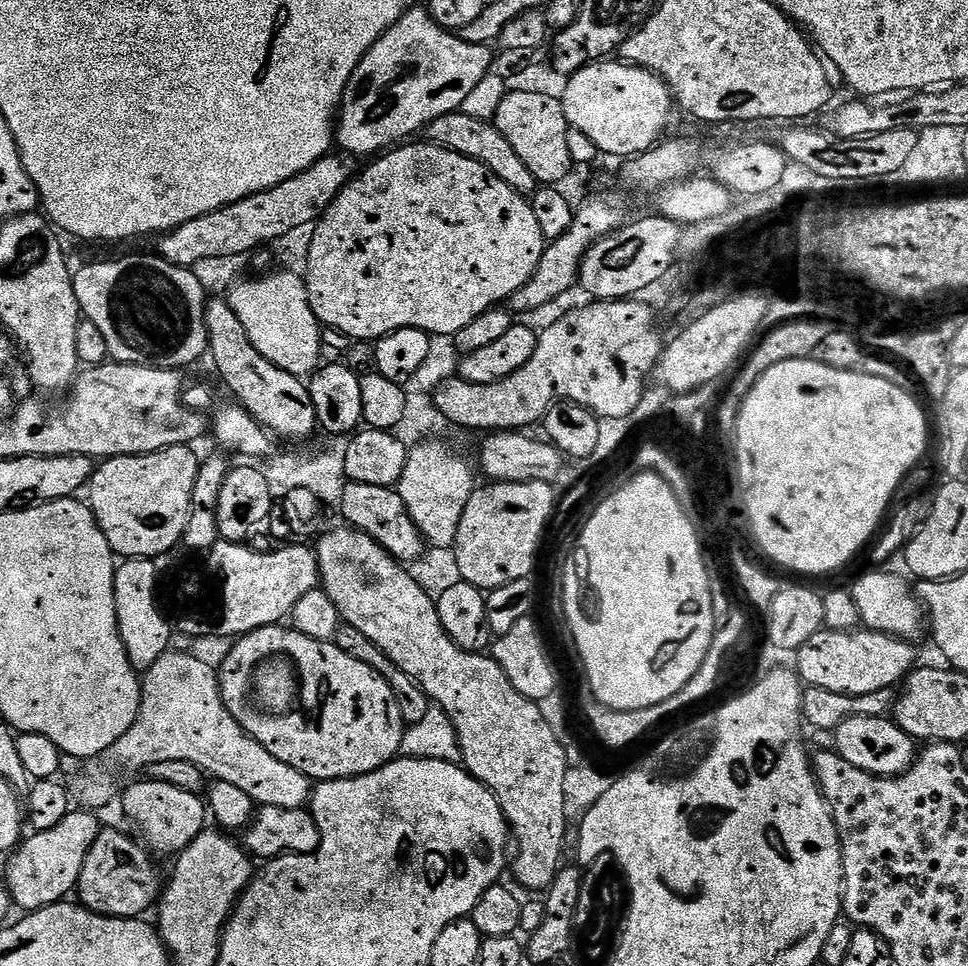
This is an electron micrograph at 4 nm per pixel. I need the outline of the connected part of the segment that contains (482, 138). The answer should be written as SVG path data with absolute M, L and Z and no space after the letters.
M462 111L451 112L430 122L426 129L426 136L431 143L440 148L446 148L449 152L457 152L486 166L495 176L502 178L502 182L506 182L506 186L510 186L510 190L514 190L518 195L531 198L536 193L538 182L534 178L534 174L530 174L526 162L522 162L522 158L518 158L514 146L510 146L510 142L506 142L506 138L502 138L495 123L470 118L470 114Z

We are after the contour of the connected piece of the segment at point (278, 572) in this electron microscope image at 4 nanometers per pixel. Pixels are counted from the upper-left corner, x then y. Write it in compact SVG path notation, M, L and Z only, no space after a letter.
M217 540L206 559L220 568L220 592L228 604L228 616L220 628L188 628L183 635L188 638L239 638L259 628L270 628L287 621L294 606L310 590L320 584L320 567L315 551L303 548L303 543L292 542L289 548L276 548L273 552L259 552L256 548L234 540Z

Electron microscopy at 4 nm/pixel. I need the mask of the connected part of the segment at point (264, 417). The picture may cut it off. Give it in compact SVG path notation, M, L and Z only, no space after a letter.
M209 299L204 306L206 330L208 331L207 355L216 363L216 372L224 384L233 392L235 403L245 408L254 419L273 437L284 440L308 440L318 432L314 402L303 379L262 358L254 350L254 342L246 338L238 314L228 305L227 299Z

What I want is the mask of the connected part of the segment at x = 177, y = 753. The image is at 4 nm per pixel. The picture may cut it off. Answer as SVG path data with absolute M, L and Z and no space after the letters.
M169 650L154 662L142 676L142 687L140 689L140 709L138 718L134 718L134 726L105 750L102 759L93 758L76 772L71 787L74 789L75 799L81 800L83 807L88 810L99 810L104 808L112 799L117 799L116 776L108 768L116 772L124 772L127 768L140 768L147 770L152 764L158 762L190 762L198 766L213 781L221 780L230 782L240 787L258 806L278 806L279 808L302 808L312 799L314 782L302 770L294 770L294 766L286 766L286 762L278 762L262 742L258 742L230 714L226 702L220 693L220 678L215 667L211 668L204 660L191 656L188 652L175 652Z

